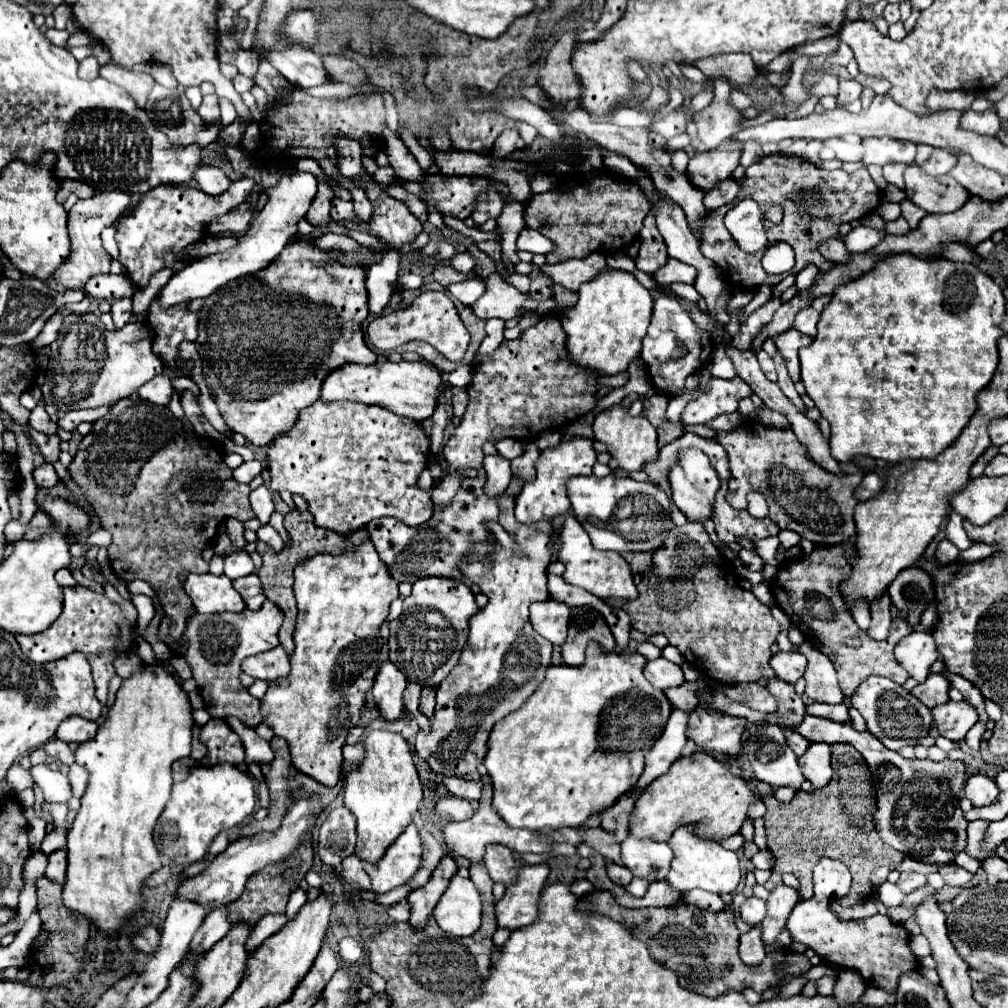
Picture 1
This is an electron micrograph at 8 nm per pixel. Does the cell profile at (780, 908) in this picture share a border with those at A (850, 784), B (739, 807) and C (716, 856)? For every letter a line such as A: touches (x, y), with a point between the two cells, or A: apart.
A: touches (776, 886)
B: apart
C: apart

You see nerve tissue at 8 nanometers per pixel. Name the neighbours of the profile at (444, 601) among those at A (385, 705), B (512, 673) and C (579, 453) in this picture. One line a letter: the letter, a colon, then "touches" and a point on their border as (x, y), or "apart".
A: touches (398, 669)
B: touches (462, 648)
C: apart

